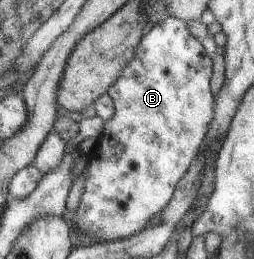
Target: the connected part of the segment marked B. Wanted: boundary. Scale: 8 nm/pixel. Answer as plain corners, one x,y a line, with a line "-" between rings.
166,16
166,18
162,19
158,24
147,27
144,34
140,37
138,44
135,46
132,58
122,69
119,77
108,87
107,93
113,100
113,113
109,119
103,122
104,130
101,131
104,132
104,136
106,136
108,140
114,140
114,144
120,146
122,154
128,154
128,156
124,156
124,160
128,160
128,166
130,166
130,168
104,168
104,166
100,166
100,168
94,168
93,171
88,168
83,174
83,189
80,193
73,218
77,228
84,237
89,236
89,238
93,239
96,243
107,243
118,239
125,239
146,228
146,222
150,220
150,216
154,216
156,212
160,212
163,209
163,206
166,206
166,203
172,196
176,182
178,182
178,179
186,172
190,161
199,152
203,144
203,138
206,136
208,130
208,123
212,118
213,98
208,85
211,74
210,59
211,57
204,51
202,43
190,34
186,22
183,20

